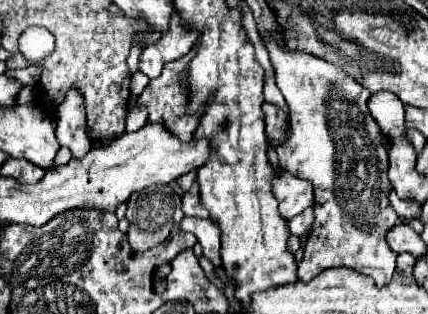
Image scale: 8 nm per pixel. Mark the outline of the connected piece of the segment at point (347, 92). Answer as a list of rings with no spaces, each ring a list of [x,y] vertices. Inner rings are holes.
[[[265,40],[265,46],[269,50],[269,56],[271,56],[271,64],[275,68],[275,80],[277,80],[277,86],[281,90],[281,94],[285,96],[287,104],[289,104],[289,110],[291,110],[291,138],[285,142],[285,144],[279,144],[277,146],[277,156],[279,156],[279,166],[283,166],[287,172],[303,180],[309,180],[315,188],[315,222],[313,222],[313,230],[307,238],[307,244],[301,246],[299,238],[291,235],[289,238],[289,250],[291,252],[297,252],[299,248],[303,248],[303,260],[299,262],[299,278],[303,282],[311,282],[315,276],[319,276],[323,270],[329,270],[329,268],[339,268],[339,266],[345,266],[345,268],[351,268],[359,274],[365,274],[365,276],[371,276],[375,280],[377,286],[385,286],[391,282],[391,276],[393,276],[393,270],[395,270],[395,260],[397,260],[397,254],[389,248],[389,244],[385,242],[385,230],[389,230],[389,226],[395,226],[395,220],[397,220],[397,214],[395,210],[391,208],[389,200],[387,200],[387,194],[391,192],[391,186],[389,186],[389,178],[387,178],[387,168],[389,168],[389,160],[387,160],[387,152],[381,144],[381,138],[379,138],[379,126],[377,122],[373,120],[373,116],[369,114],[367,110],[367,100],[369,100],[369,90],[365,90],[359,82],[355,82],[353,78],[349,78],[347,74],[341,74],[341,70],[337,70],[335,64],[329,64],[327,60],[321,60],[317,56],[311,56],[311,54],[289,54],[289,50],[285,48],[279,48],[277,44],[273,44],[273,40]],[[367,198],[367,208],[373,208],[373,226],[357,226],[353,222],[353,218],[349,214],[355,214],[355,206],[359,206],[359,200],[363,204],[363,200]]]

